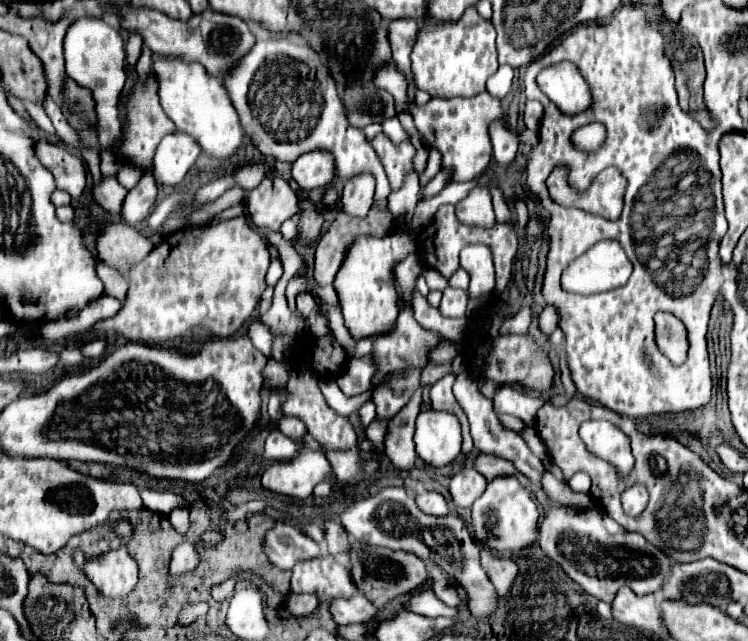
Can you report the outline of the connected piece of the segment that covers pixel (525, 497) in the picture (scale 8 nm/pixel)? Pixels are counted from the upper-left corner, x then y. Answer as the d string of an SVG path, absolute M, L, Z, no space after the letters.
M497 476L489 480L485 492L471 506L471 514L473 514L475 538L479 538L481 544L497 552L505 552L511 548L523 550L525 546L537 542L539 506L533 494L527 488L523 488L515 476Z

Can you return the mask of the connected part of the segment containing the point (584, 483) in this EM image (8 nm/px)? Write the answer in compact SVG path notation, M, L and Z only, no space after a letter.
M577 472L569 478L569 488L573 492L585 492L587 494L589 488L591 488L591 478L585 472Z

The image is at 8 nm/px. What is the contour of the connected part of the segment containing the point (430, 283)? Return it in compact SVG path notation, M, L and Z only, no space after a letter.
M425 266L425 280L430 291L441 290L447 286L447 278L429 266Z

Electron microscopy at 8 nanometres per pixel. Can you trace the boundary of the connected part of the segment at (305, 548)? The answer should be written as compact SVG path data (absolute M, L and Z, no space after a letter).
M277 522L265 538L265 554L271 564L283 570L291 570L297 562L313 560L321 554L315 540L305 536L299 528L291 524Z

